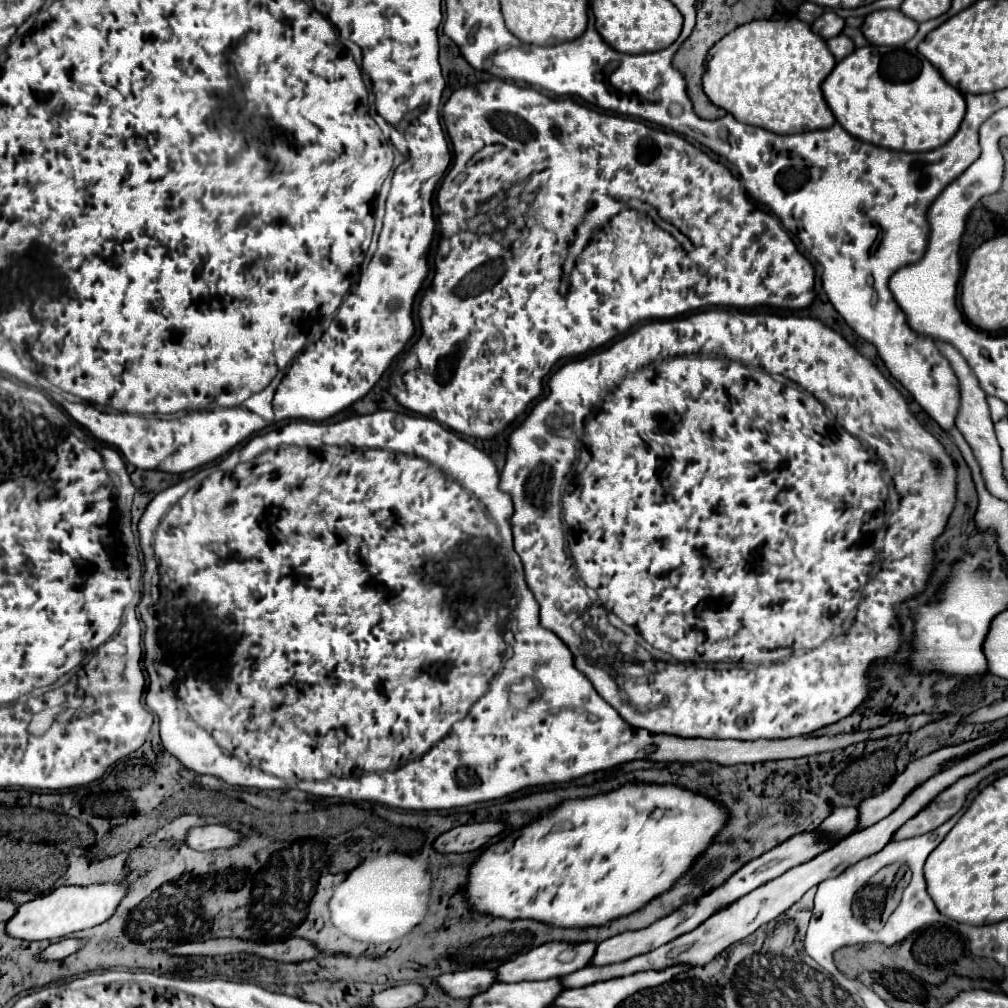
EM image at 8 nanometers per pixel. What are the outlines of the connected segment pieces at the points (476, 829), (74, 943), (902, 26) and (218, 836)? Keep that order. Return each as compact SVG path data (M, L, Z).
M481 822L481 824L465 824L457 826L445 834L441 834L433 848L437 852L473 852L489 844L495 836L499 836L507 828L505 822Z
M65 938L65 940L57 942L57 944L51 944L47 950L43 950L39 954L39 958L43 958L43 960L63 960L63 958L71 956L73 952L77 952L81 946L83 946L83 940Z
M875 10L865 18L861 32L871 44L899 46L915 36L917 24L899 10Z
M197 826L189 830L185 844L193 850L217 850L217 848L233 848L241 844L243 834L231 830L229 826Z

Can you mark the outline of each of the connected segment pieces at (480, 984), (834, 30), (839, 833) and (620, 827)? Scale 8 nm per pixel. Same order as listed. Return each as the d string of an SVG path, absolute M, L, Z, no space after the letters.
M469 968L439 976L437 984L453 998L471 998L493 986L495 978L495 970L491 968Z
M825 12L819 20L815 20L811 24L813 32L819 34L823 40L829 40L831 36L839 36L843 26L845 26L845 22L837 14L833 14L833 12Z
M839 806L839 808L833 808L831 814L821 822L821 828L827 828L827 832L831 832L831 836L841 840L841 838L849 836L855 830L857 820L859 820L857 808Z
M625 784L609 794L569 800L525 826L515 834L515 840L511 834L491 844L471 866L467 892L471 892L471 904L479 912L491 912L507 920L547 920L547 924L561 928L603 926L615 916L635 912L635 908L671 888L677 876L691 866L691 860L713 842L715 832L723 828L723 816L727 812L715 808L711 800L703 800L703 796L695 796L685 788L659 784Z

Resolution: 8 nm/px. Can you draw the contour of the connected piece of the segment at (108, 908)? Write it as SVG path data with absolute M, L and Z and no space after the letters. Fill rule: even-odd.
M103 882L91 886L59 886L47 896L25 902L17 914L7 922L7 932L21 940L53 940L65 938L73 932L103 924L109 920L129 888L123 882Z

